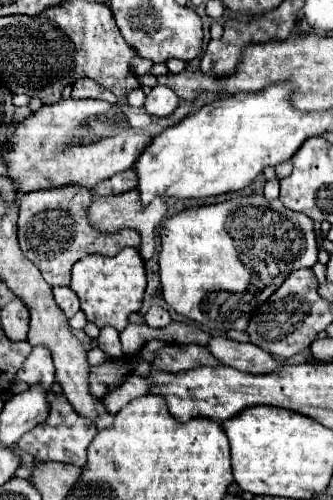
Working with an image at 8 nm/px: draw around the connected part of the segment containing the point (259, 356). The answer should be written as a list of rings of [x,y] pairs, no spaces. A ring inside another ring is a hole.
[[[212,337],[208,349],[224,365],[230,365],[246,373],[260,375],[260,373],[274,373],[276,369],[278,371],[282,369],[280,361],[276,361],[270,353],[262,351],[252,343],[238,343],[238,341],[230,341],[228,337]]]

